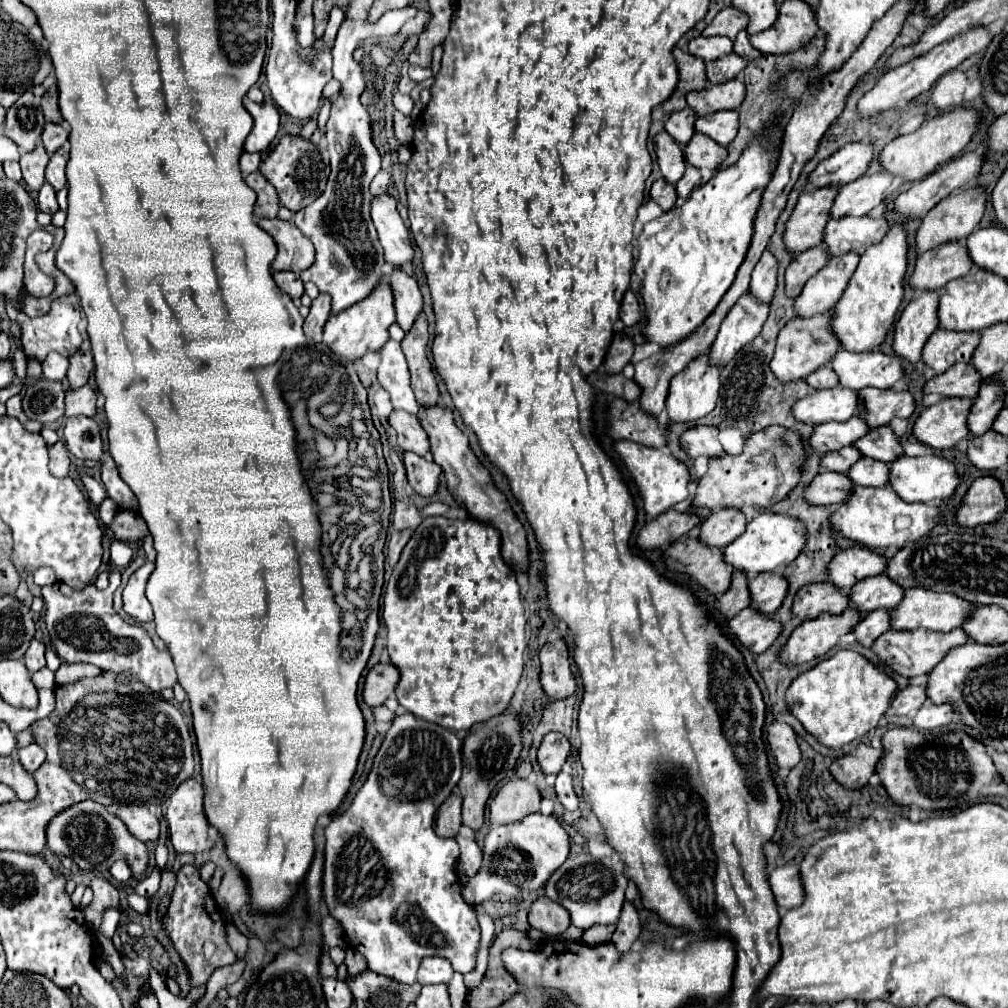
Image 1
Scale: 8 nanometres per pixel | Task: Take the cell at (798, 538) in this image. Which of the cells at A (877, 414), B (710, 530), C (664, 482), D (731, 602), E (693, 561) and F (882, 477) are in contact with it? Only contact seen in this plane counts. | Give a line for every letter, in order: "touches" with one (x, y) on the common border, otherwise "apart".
A: apart
B: touches (737, 537)
C: apart
D: touches (741, 570)
E: touches (725, 560)
F: apart

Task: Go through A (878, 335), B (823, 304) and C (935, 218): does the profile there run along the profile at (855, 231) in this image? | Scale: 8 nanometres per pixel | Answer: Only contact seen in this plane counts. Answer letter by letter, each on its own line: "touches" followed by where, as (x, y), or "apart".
A: touches (877, 243)
B: touches (847, 252)
C: apart

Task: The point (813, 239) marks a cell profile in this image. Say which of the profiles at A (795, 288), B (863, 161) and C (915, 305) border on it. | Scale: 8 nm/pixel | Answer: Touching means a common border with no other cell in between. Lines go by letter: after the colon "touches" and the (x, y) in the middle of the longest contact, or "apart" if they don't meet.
A: touches (808, 248)
B: touches (821, 185)
C: apart

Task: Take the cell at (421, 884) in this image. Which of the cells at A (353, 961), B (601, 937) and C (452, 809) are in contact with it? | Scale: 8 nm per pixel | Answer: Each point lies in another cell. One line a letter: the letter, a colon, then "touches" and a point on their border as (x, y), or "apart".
A: touches (361, 954)
B: apart
C: touches (436, 815)

